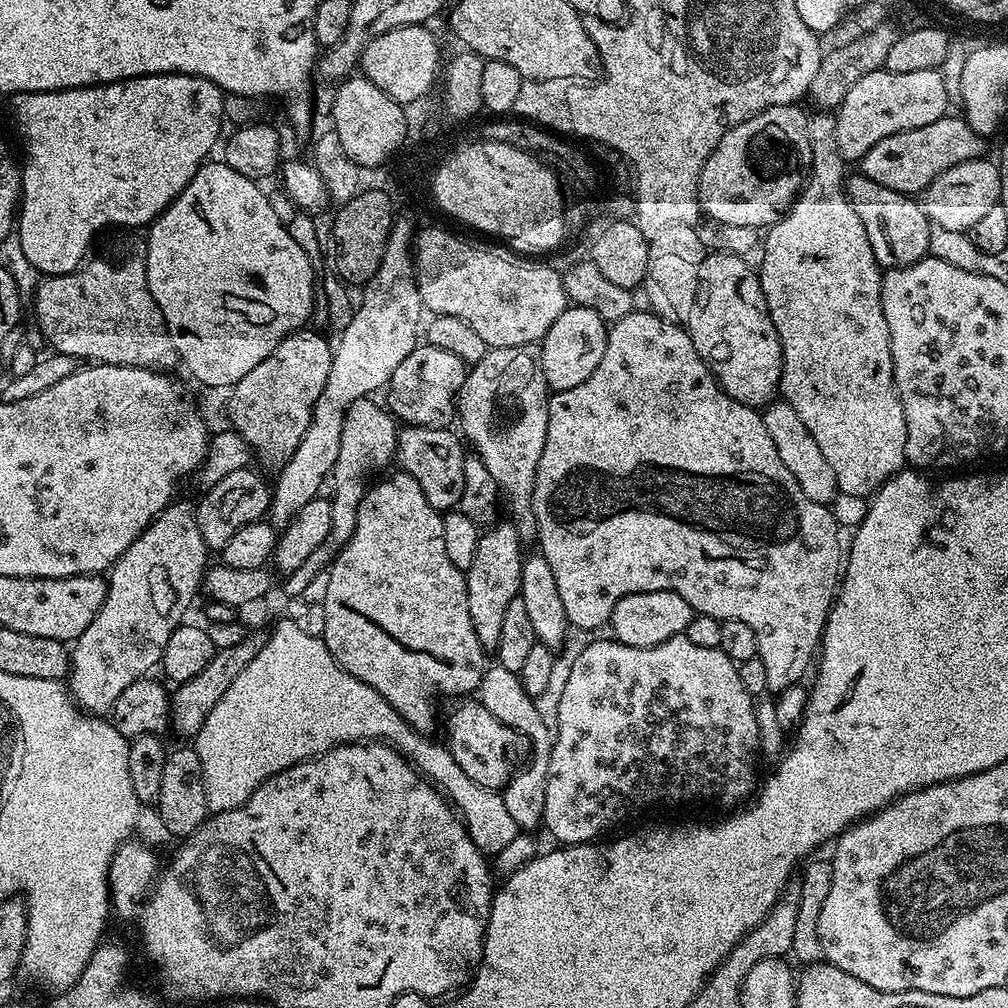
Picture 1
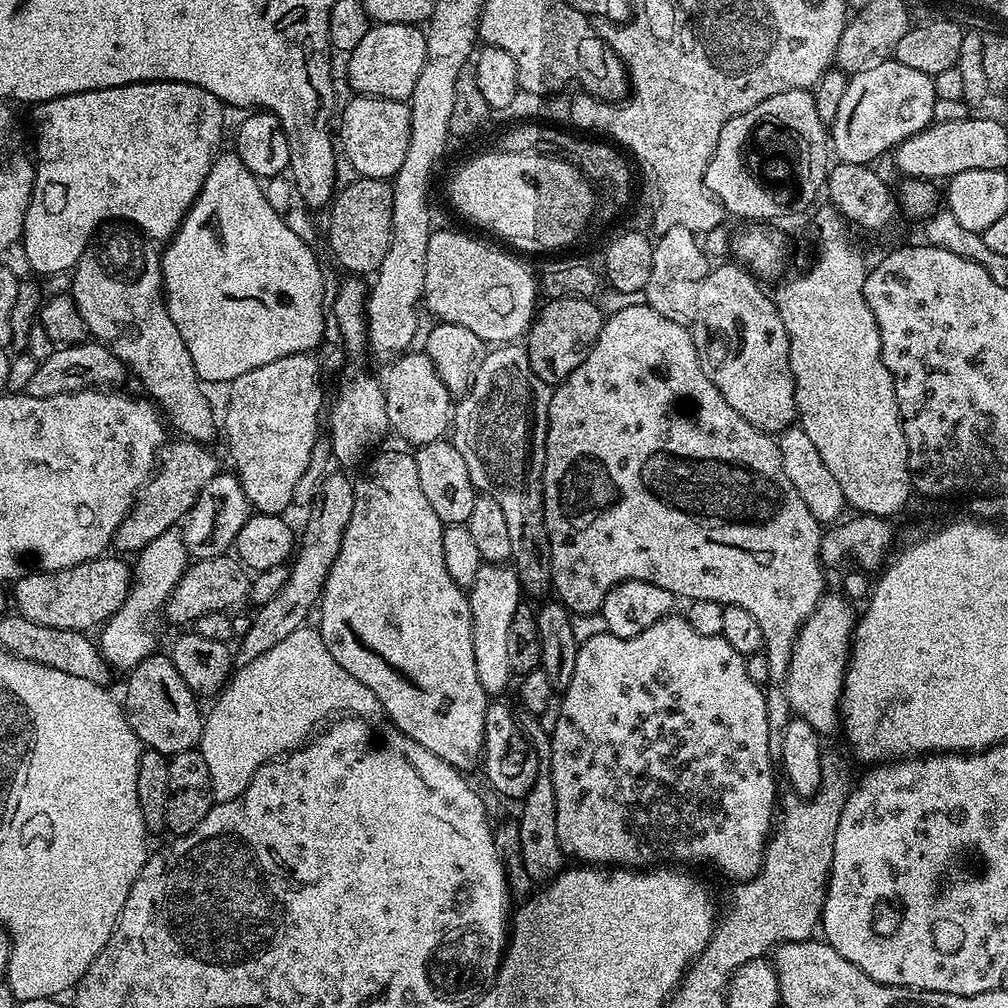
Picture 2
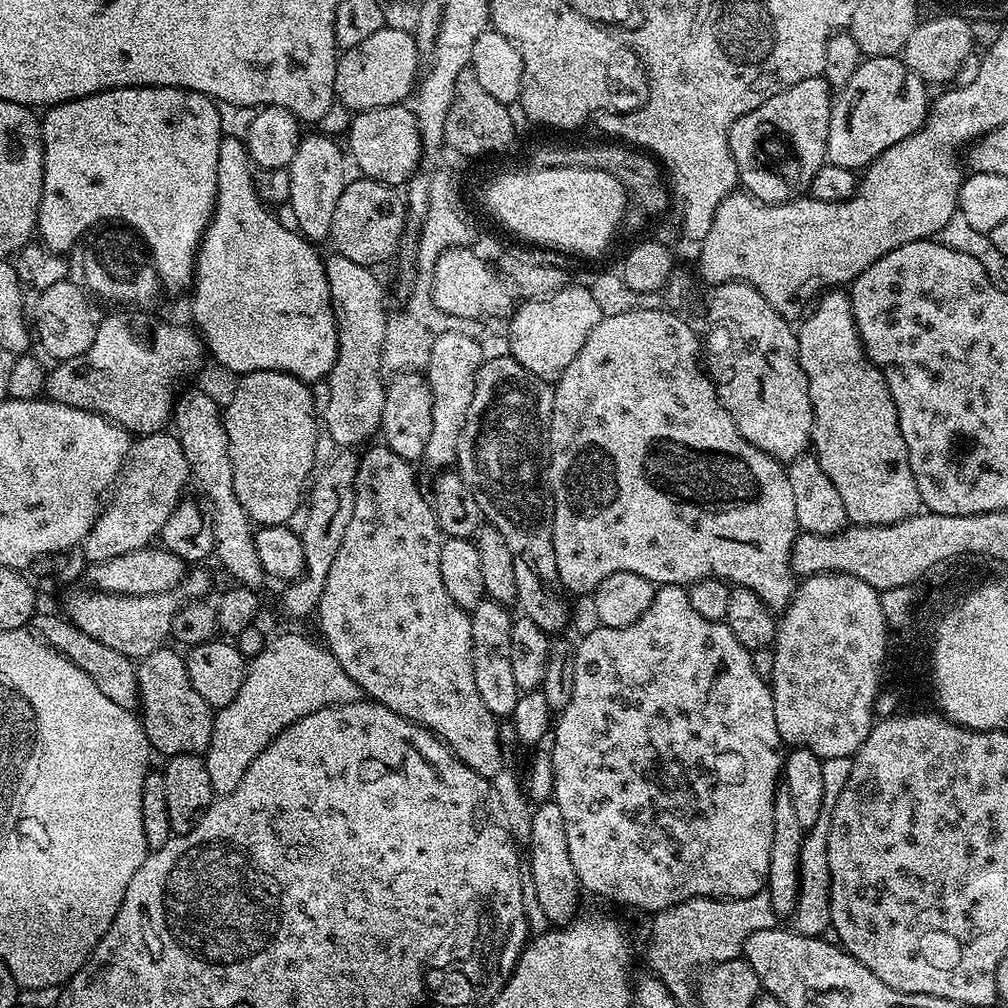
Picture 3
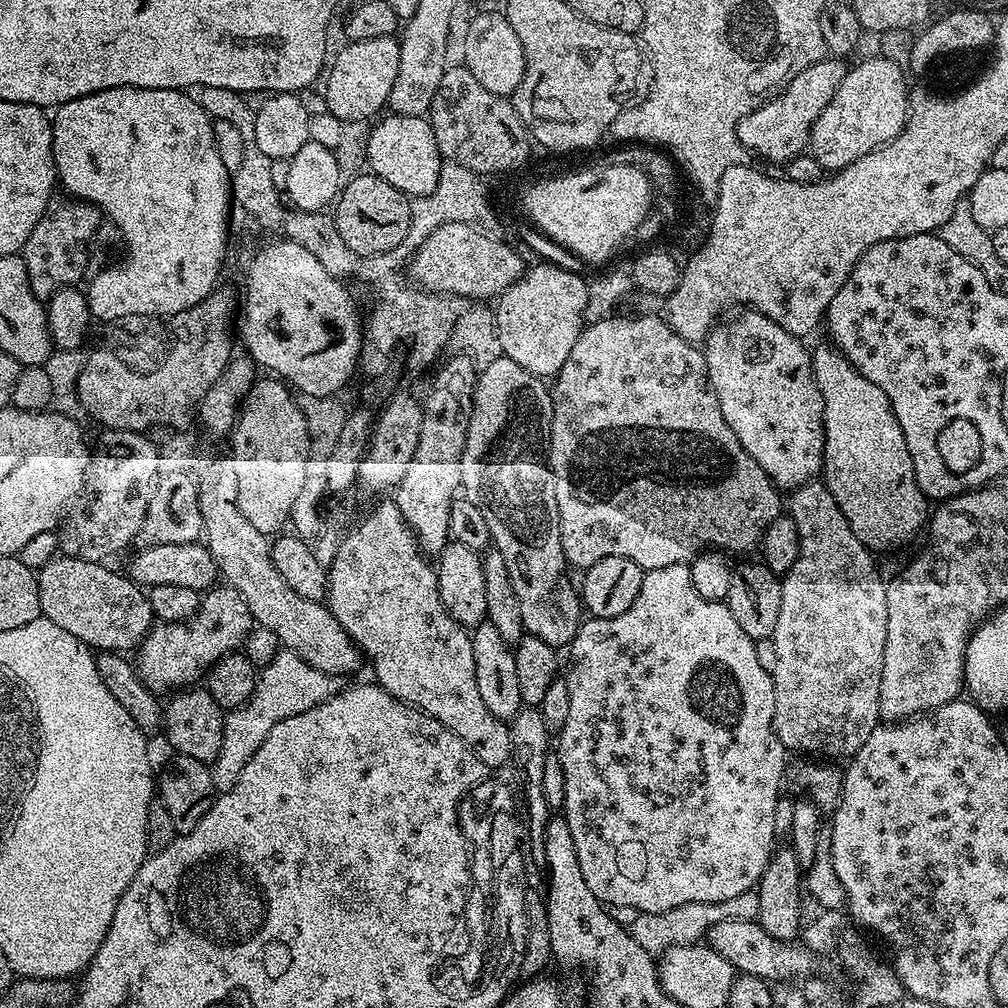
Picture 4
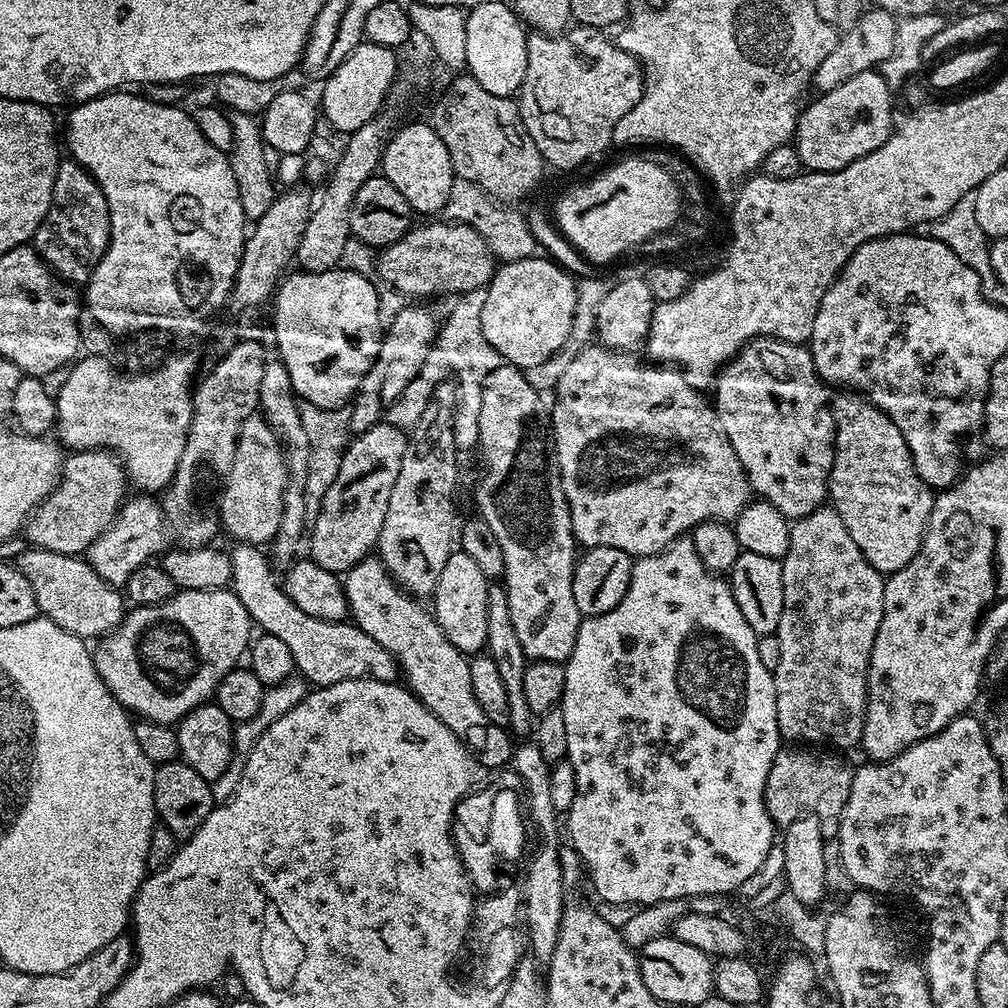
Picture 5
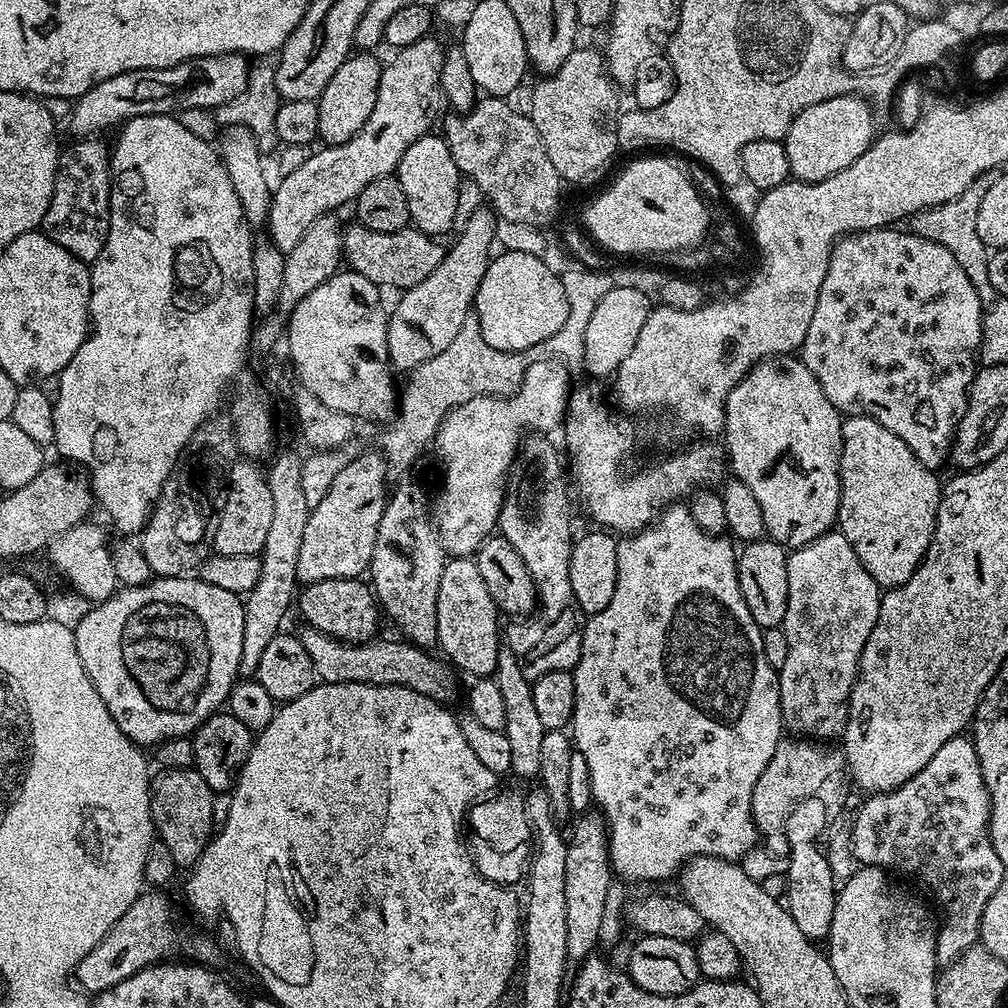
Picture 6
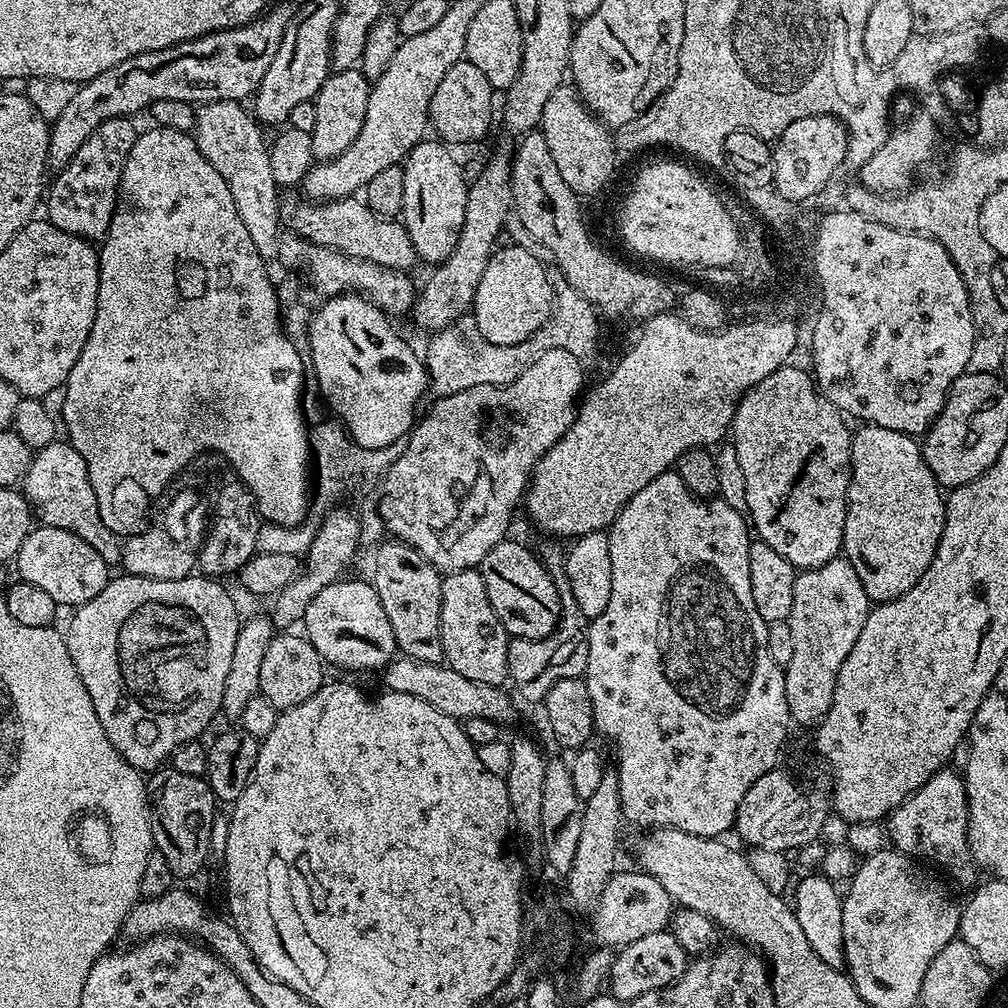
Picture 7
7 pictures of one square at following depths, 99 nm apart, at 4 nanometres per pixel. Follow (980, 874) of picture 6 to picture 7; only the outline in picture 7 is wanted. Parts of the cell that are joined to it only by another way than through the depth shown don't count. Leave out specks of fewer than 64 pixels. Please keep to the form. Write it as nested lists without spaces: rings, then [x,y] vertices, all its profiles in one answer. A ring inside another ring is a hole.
[[[941,768],[886,817],[886,836],[895,851],[937,864],[941,873],[949,872],[956,880],[968,880],[978,872],[968,845],[968,795],[963,775],[950,769]]]

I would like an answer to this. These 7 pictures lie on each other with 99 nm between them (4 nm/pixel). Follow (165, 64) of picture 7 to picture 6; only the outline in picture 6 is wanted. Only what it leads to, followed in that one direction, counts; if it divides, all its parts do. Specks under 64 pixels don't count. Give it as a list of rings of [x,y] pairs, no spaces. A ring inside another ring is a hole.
[[[239,52],[203,56],[169,68],[130,70],[98,82],[71,105],[73,137],[92,138],[103,128],[115,129],[126,120],[139,116],[171,116],[191,108],[215,110],[238,95],[247,84],[249,57]]]

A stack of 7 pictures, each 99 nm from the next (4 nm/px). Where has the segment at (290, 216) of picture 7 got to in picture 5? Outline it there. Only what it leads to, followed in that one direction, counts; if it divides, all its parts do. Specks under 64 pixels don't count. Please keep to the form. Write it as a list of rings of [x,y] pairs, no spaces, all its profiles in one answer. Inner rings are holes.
[[[420,224],[408,229],[398,242],[379,249],[375,257],[375,271],[396,292],[408,298],[440,296],[443,292],[479,293],[492,281],[498,264],[487,242],[469,224]]]

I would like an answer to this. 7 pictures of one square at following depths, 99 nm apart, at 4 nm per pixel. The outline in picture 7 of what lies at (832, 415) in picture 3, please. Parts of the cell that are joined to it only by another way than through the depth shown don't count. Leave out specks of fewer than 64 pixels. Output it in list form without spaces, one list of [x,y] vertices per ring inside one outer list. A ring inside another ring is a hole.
[[[877,424],[860,426],[852,436],[852,477],[846,485],[848,508],[844,510],[843,555],[854,566],[869,601],[893,600],[918,582],[938,550],[944,529],[945,493],[926,466],[921,445],[904,432],[886,430]]]

